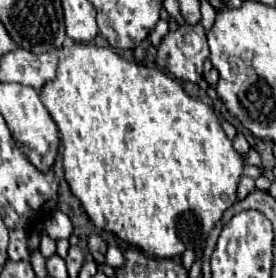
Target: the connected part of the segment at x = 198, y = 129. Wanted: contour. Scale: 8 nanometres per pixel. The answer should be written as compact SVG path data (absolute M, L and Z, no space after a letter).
M65 40L63 44L63 52L59 58L59 68L57 68L57 78L53 82L47 82L45 88L41 90L41 102L45 104L45 108L49 110L51 118L55 120L61 140L63 140L63 168L65 168L65 178L71 186L73 196L81 202L81 206L85 208L87 216L91 218L91 222L105 230L115 234L117 238L121 238L123 242L141 248L145 254L149 256L157 256L157 258L175 258L181 256L185 250L197 250L201 246L205 246L205 240L209 236L209 232L213 230L213 226L221 220L221 214L235 204L237 200L237 186L239 186L239 178L243 174L243 158L239 152L233 150L231 140L225 136L217 114L211 106L203 104L197 98L191 98L183 86L173 80L169 74L157 70L157 68L147 68L135 62L129 62L125 58L121 58L119 54L115 54L111 48L105 46L95 46L95 44L77 44L73 40Z

